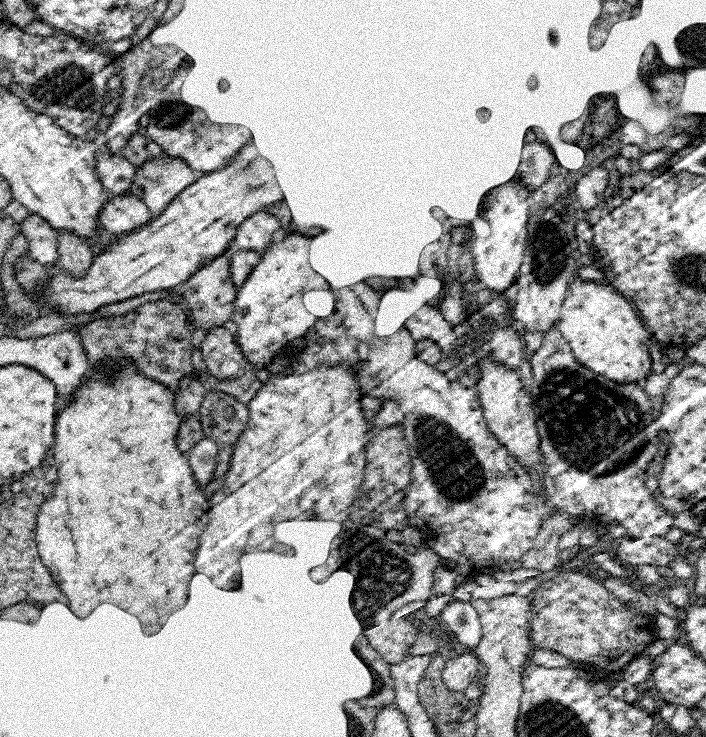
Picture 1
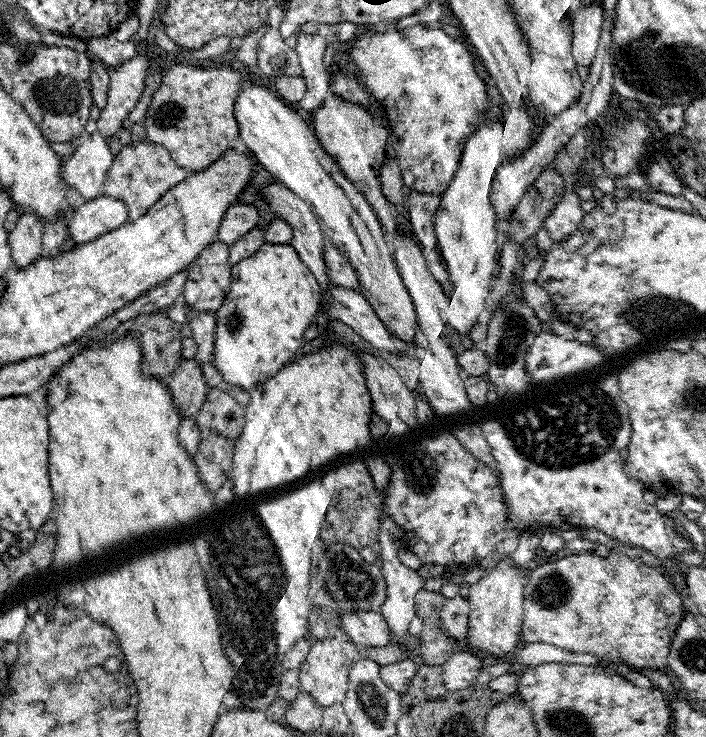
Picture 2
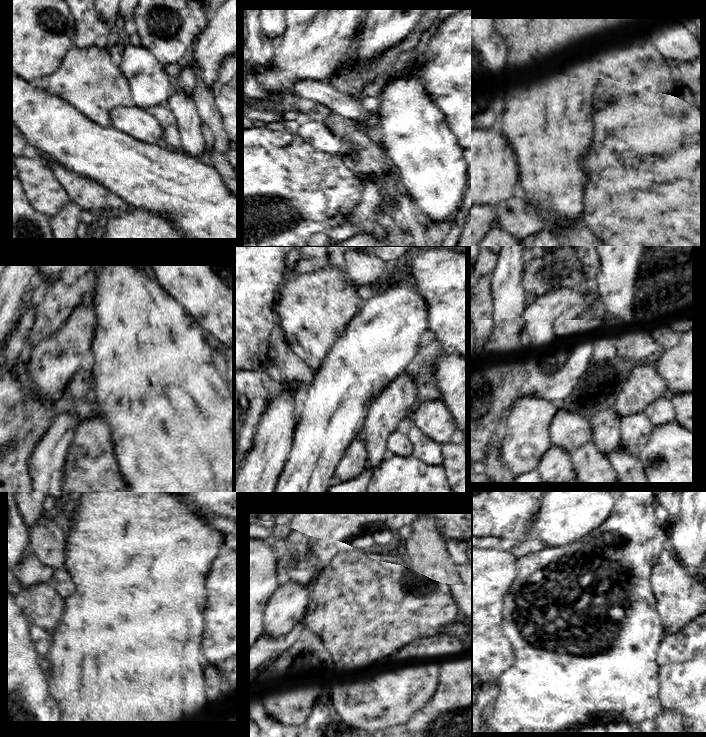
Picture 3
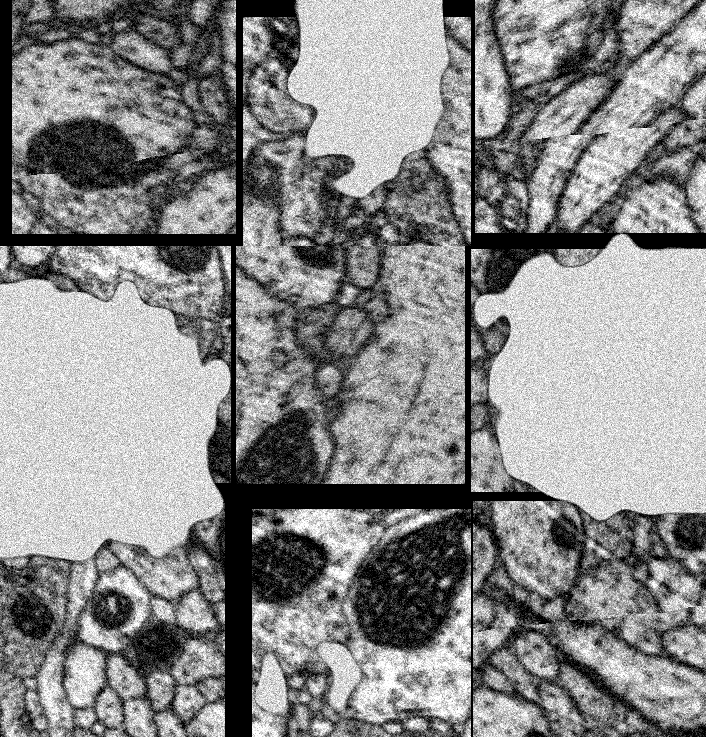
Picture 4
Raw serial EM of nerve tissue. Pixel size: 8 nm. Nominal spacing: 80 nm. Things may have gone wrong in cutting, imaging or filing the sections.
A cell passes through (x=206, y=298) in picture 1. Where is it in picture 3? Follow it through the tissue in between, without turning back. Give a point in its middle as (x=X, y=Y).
(x=47, y=194)

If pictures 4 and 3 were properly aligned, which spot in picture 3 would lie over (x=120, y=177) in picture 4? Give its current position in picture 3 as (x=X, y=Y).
(x=271, y=233)

